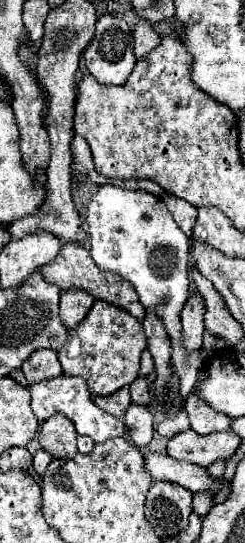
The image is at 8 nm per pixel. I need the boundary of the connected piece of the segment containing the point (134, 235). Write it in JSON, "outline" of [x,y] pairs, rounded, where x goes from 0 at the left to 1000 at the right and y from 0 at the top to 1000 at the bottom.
{"outline":[[[408,343],[359,376],[359,431],[367,431],[367,468],[400,494],[490,505],[514,512],[571,545],[588,567],[629,567],[661,582],[661,597],[702,630],[702,674],[727,692],[727,726],[735,751],[686,777],[645,785],[645,796],[678,807],[718,803],[727,796],[776,792],[776,773],[751,751],[767,726],[784,722],[808,681],[833,674],[824,641],[759,663],[759,641],[743,641],[743,597],[735,578],[776,541],[776,508],[767,508],[767,471],[776,471],[776,438],[727,420],[702,394],[645,361],[620,361],[588,350],[498,350],[473,343]]]}

